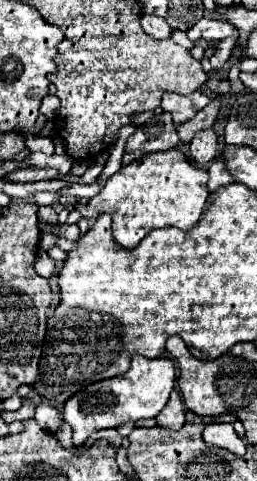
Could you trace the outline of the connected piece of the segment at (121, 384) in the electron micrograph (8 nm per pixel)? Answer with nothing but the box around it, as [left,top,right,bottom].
[64,355,176,447]

